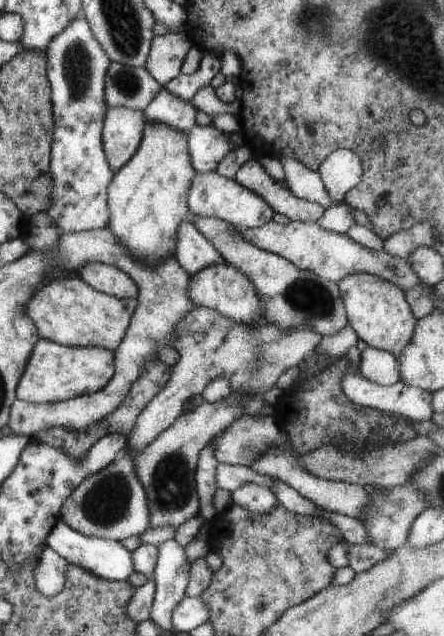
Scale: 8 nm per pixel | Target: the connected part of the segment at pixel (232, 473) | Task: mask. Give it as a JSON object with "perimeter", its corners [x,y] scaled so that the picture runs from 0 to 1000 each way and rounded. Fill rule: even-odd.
{"perimeter":[[[489,728],[489,734],[484,734],[484,763],[489,763],[489,767],[520,774],[534,766],[543,766],[547,759],[592,763],[601,767],[619,759],[619,753],[601,750],[601,747],[583,747],[556,733]]]}

